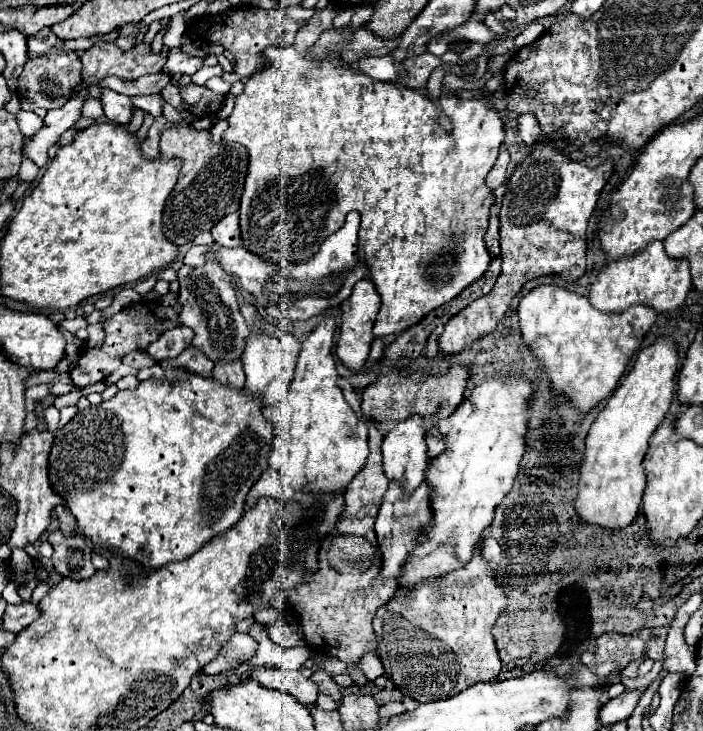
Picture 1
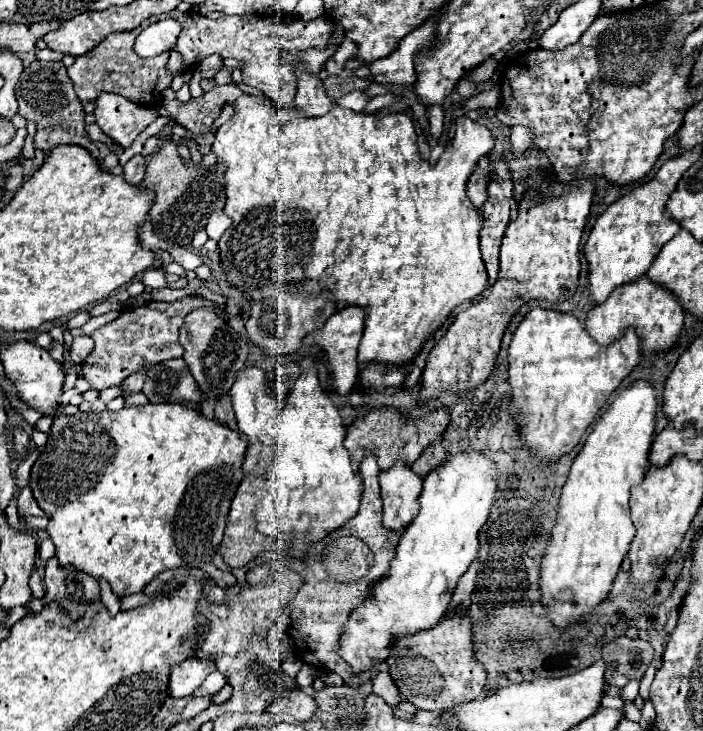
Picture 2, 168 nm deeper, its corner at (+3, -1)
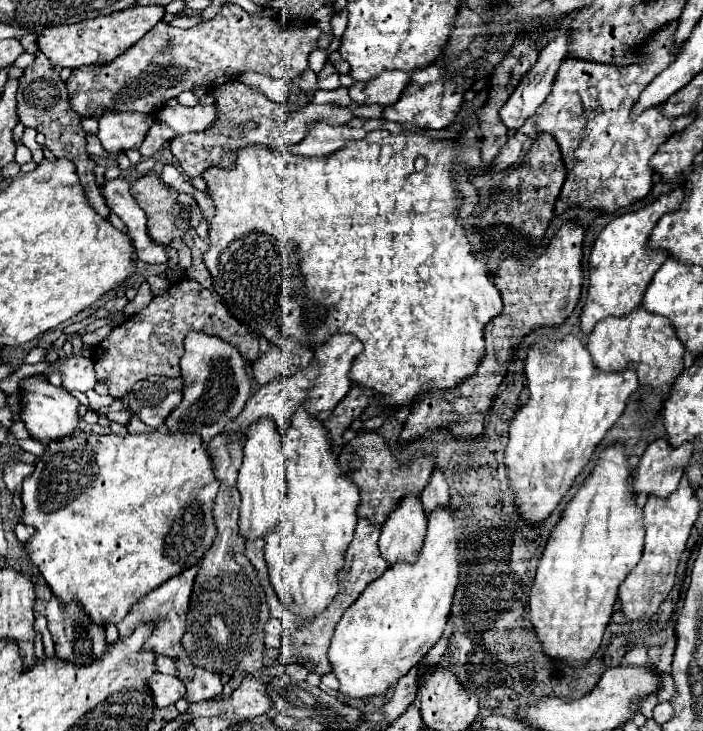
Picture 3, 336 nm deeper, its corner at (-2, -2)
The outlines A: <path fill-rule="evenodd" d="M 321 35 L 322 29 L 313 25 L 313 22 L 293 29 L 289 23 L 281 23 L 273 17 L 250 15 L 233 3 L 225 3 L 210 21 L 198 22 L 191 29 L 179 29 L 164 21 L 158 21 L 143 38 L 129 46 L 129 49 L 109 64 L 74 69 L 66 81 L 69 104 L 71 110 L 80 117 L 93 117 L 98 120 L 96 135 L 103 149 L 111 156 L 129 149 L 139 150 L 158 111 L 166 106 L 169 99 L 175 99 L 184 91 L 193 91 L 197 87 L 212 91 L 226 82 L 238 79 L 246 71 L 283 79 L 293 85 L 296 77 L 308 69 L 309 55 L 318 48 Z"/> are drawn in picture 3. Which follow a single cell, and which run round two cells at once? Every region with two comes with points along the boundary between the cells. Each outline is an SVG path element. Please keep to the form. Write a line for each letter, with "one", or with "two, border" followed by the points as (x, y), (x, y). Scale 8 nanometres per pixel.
A: two, border (154, 116), (137, 111), (115, 112), (107, 110), (98, 120)

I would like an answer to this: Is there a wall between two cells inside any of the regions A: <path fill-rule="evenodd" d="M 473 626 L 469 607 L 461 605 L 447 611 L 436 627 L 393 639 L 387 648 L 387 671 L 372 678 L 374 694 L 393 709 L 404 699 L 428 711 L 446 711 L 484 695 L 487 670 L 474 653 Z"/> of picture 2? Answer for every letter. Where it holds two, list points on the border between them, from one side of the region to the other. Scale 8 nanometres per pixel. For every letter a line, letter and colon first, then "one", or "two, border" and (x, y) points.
A: two, border (387, 670), (391, 681), (402, 699)

